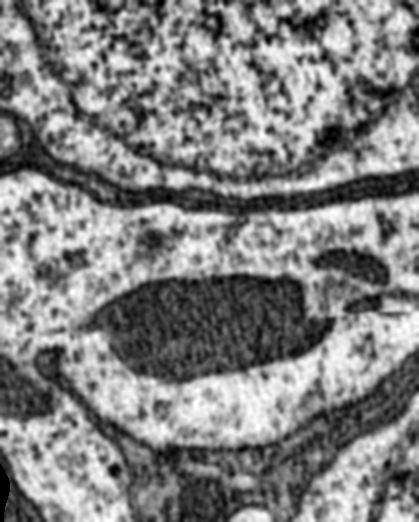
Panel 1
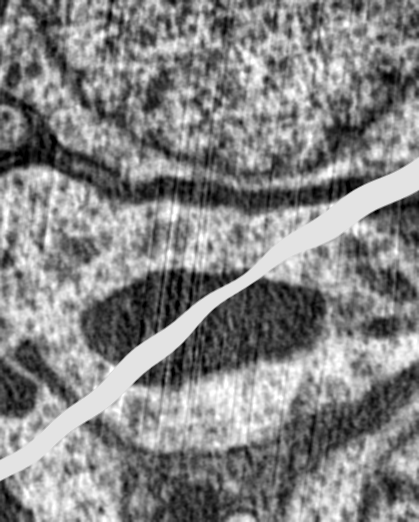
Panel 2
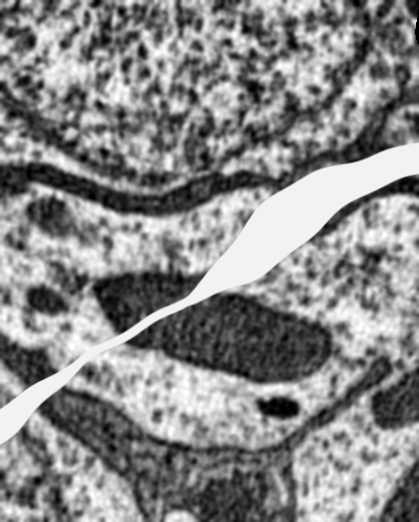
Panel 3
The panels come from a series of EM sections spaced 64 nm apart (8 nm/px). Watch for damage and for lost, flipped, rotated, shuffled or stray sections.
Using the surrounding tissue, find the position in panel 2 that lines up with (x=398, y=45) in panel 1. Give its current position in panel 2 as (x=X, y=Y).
(x=403, y=29)

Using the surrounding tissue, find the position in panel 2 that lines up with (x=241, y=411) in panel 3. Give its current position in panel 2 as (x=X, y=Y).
(x=178, y=412)

